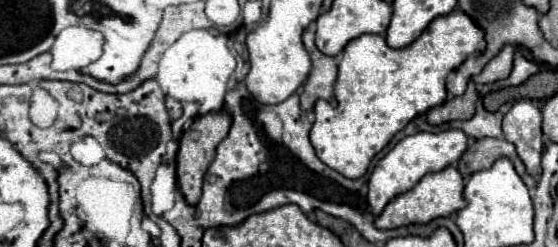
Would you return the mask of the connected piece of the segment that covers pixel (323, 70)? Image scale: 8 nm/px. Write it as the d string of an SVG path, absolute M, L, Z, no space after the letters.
M315 24L307 26L303 32L303 44L311 56L313 70L303 86L301 94L301 110L313 110L317 100L331 100L333 98L333 82L337 78L337 60L325 56L315 46Z

